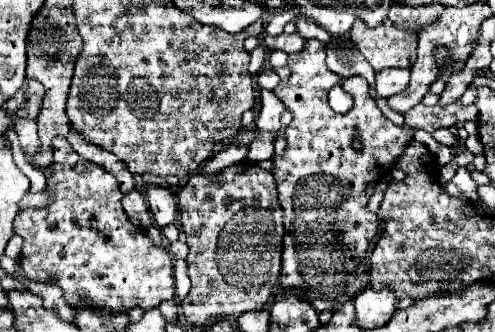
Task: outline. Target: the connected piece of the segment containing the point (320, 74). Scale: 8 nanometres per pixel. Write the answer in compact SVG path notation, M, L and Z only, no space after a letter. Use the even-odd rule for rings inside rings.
M314 39L306 41L302 51L288 55L288 67L292 69L292 75L290 79L280 81L274 93L282 99L286 109L292 111L294 119L290 127L286 129L288 145L284 153L272 157L272 163L274 163L272 175L276 181L280 207L284 209L284 233L286 233L284 245L282 245L280 287L284 291L302 293L300 297L308 299L308 303L314 305L316 313L324 313L324 311L334 313L344 303L344 297L356 297L362 289L368 287L368 281L370 281L370 273L366 267L366 251L372 237L378 233L378 215L368 211L368 199L372 197L374 185L392 171L396 157L404 153L404 145L412 141L416 129L424 129L432 133L442 127L452 127L460 121L464 123L474 121L478 109L476 105L462 105L460 101L448 103L446 107L440 107L440 105L428 107L420 103L412 107L408 113L404 113L402 125L394 125L380 113L374 99L368 97L368 83L362 77L350 77L340 83L340 77L328 71L324 59L326 59L324 45ZM334 85L342 85L342 89L354 97L354 109L348 115L338 115L328 105L328 91ZM354 127L358 127L362 135L362 145L364 145L362 153L356 153L352 149Z

